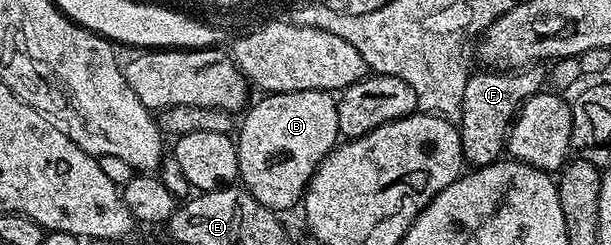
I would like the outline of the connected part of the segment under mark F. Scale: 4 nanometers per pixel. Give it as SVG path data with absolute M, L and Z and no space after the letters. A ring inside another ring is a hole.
M532 65L522 69L479 69L483 71L468 74L457 126L463 158L472 168L488 167L504 158L507 132L523 108L523 102L544 90L545 71L541 68Z

